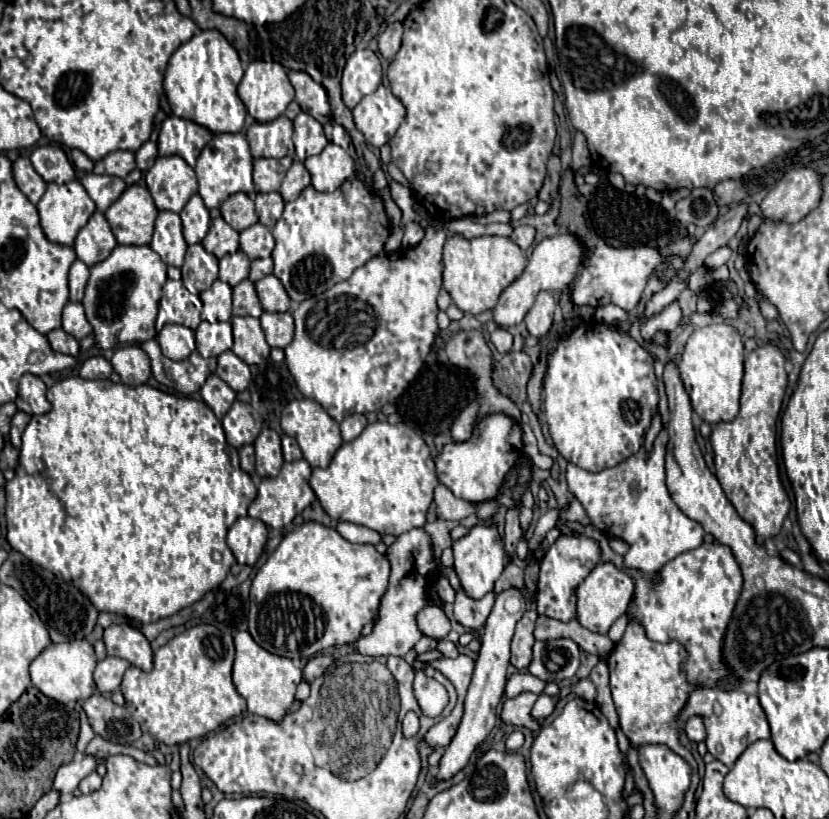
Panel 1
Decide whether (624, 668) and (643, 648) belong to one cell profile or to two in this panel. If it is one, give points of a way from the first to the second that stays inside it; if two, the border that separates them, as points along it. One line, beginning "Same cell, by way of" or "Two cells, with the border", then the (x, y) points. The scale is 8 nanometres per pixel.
Same cell, by way of (631, 654)

